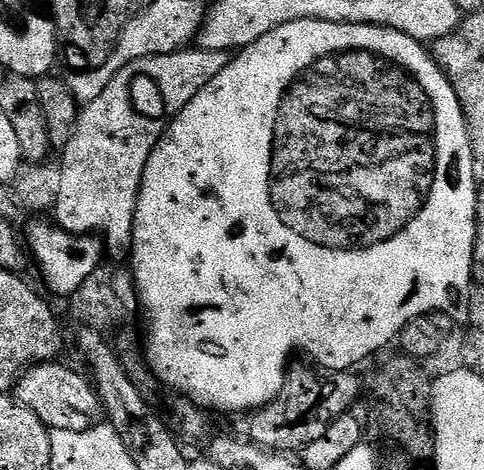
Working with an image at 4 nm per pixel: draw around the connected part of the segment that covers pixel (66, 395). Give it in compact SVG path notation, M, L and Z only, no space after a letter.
M51 361L48 363L34 363L26 368L18 376L16 384L16 398L44 425L51 431L84 431L88 427L99 426L103 418L104 408L102 398L91 380L86 379L78 371L73 371L70 367L65 367L62 361Z

